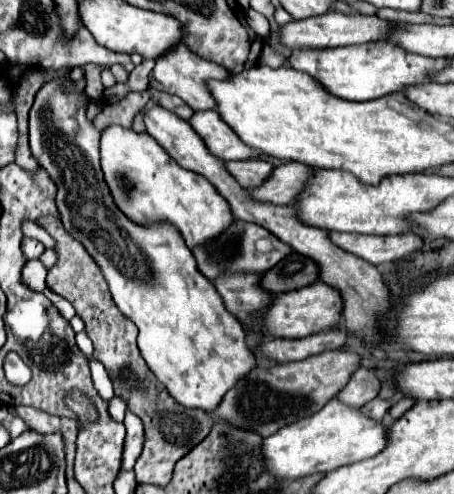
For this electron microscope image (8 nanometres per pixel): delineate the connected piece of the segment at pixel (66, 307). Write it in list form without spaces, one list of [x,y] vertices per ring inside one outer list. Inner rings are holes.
[[[45,289],[43,291],[43,295],[59,309],[59,313],[65,317],[65,319],[71,319],[73,315],[75,315],[75,309],[73,309],[73,305],[69,303],[69,301],[65,301],[63,297],[59,297],[57,293],[53,293],[53,291],[49,291],[49,289]]]

